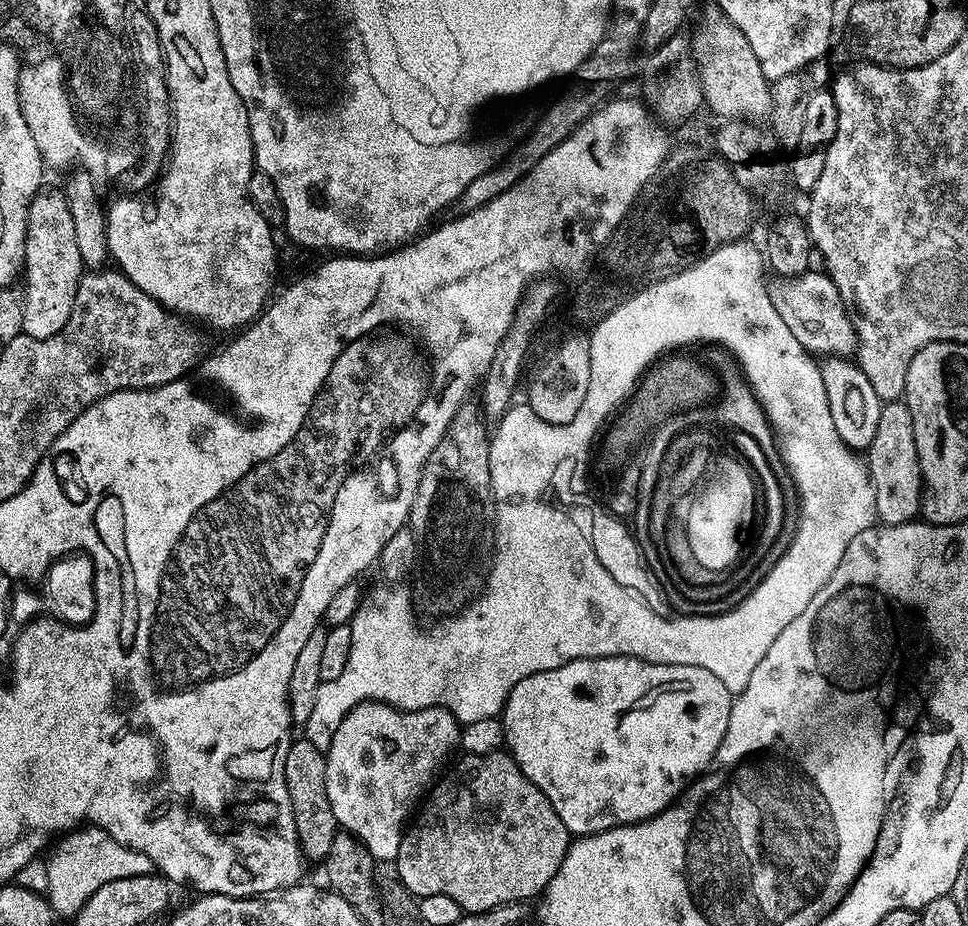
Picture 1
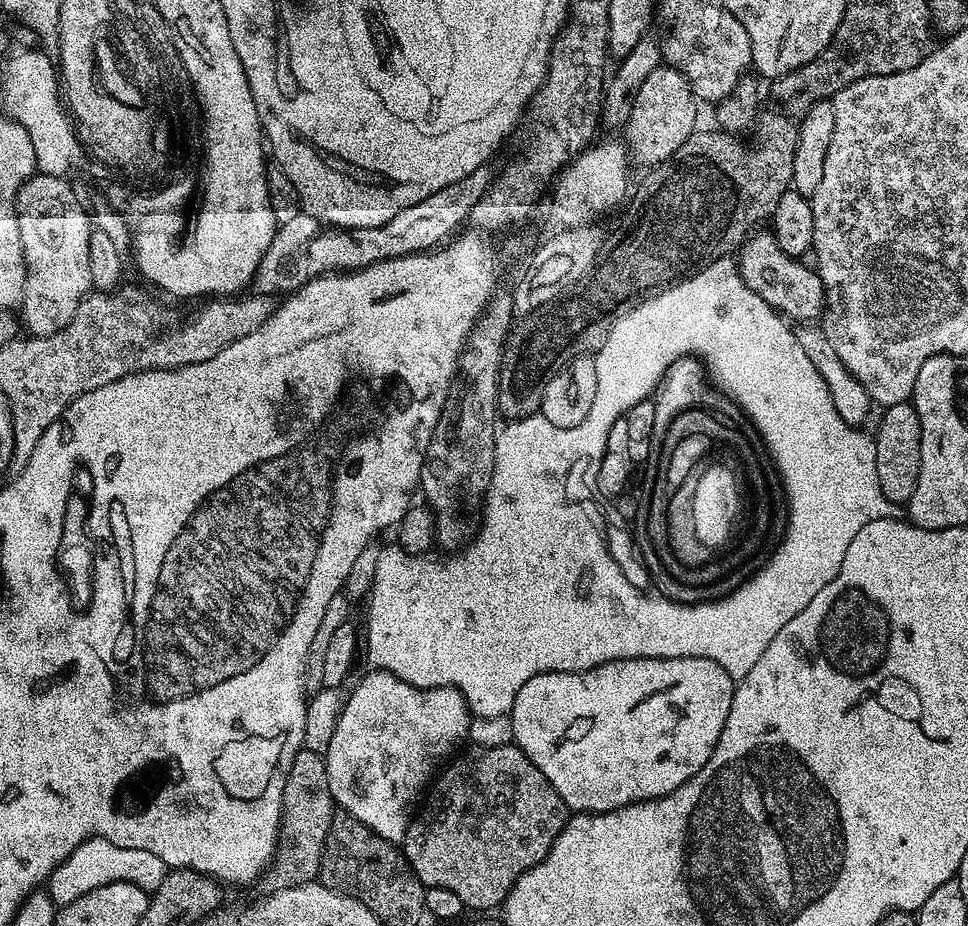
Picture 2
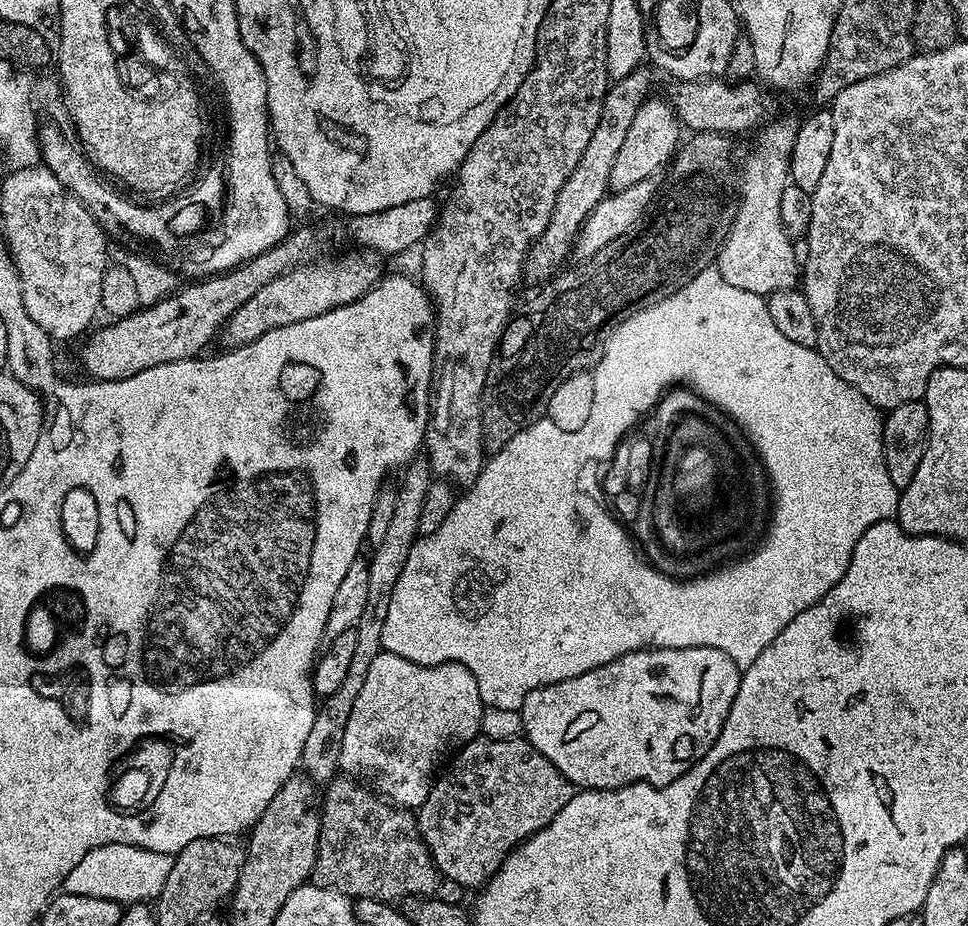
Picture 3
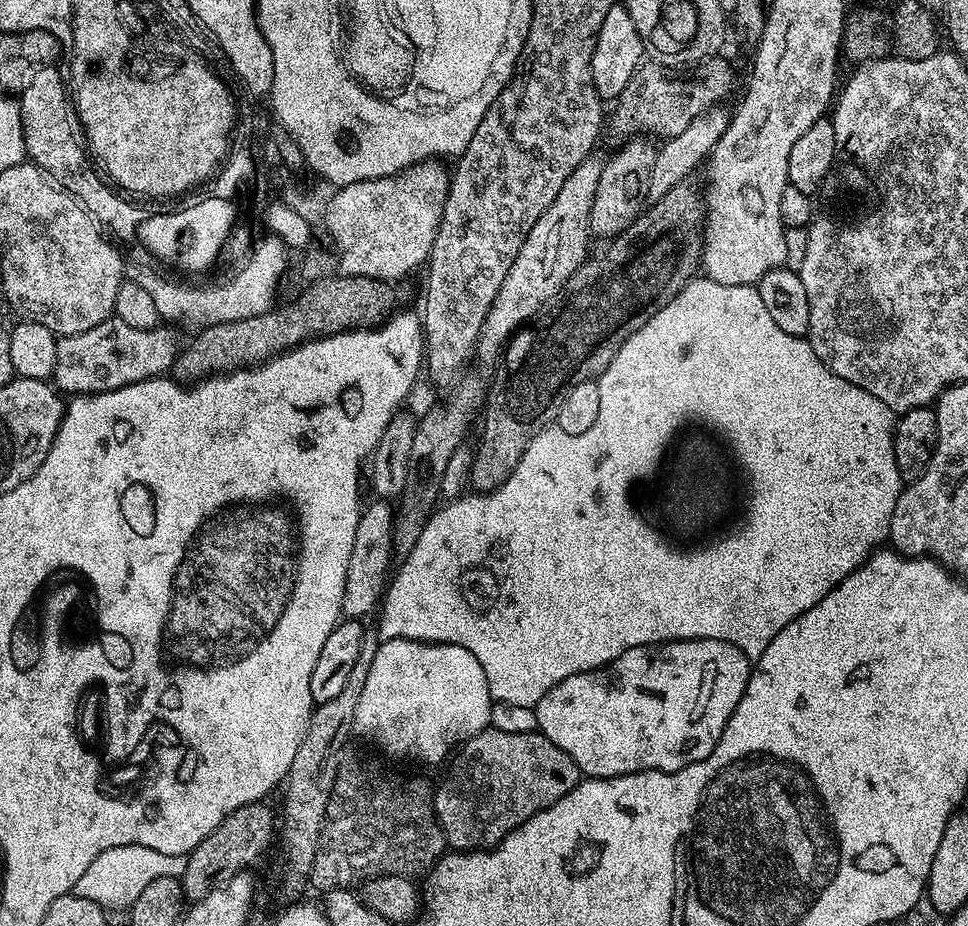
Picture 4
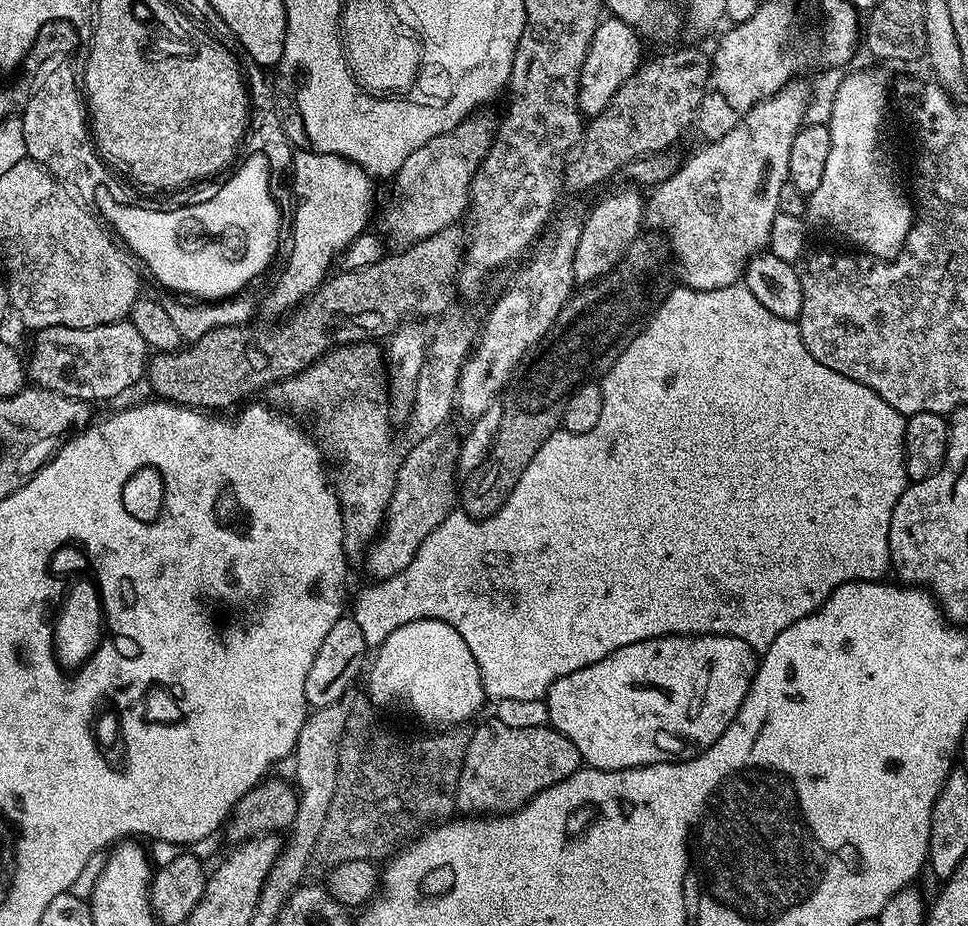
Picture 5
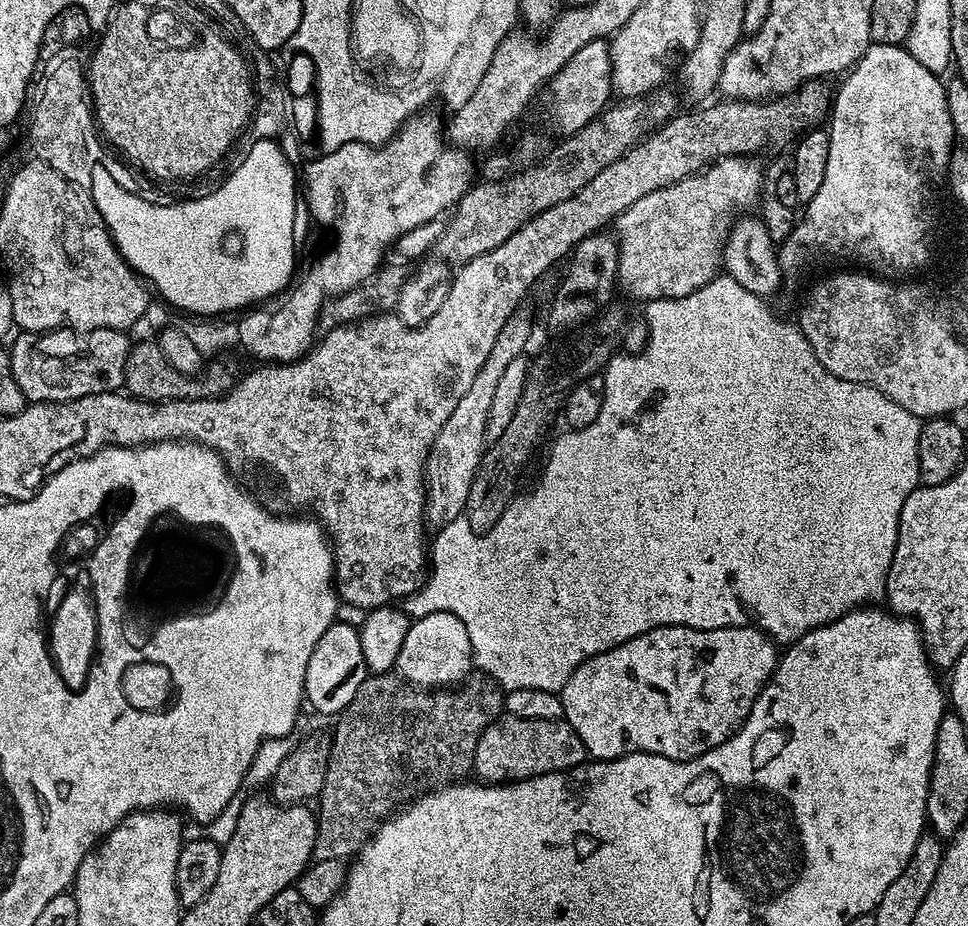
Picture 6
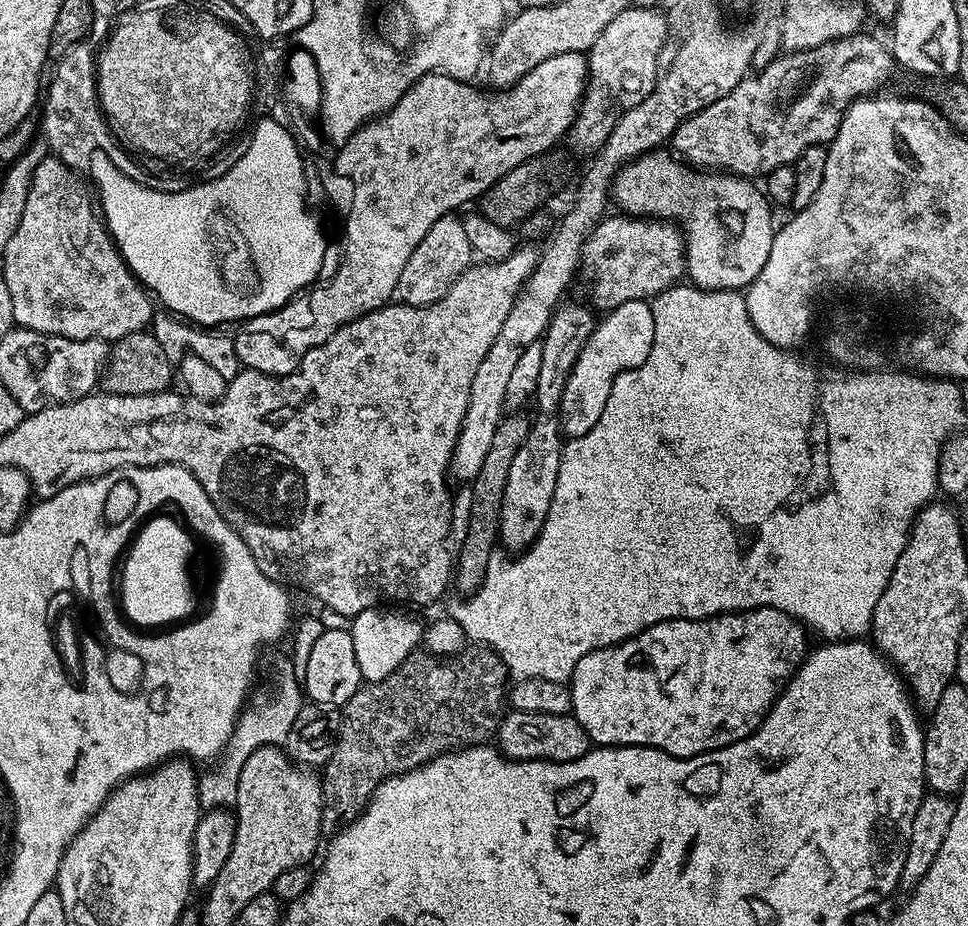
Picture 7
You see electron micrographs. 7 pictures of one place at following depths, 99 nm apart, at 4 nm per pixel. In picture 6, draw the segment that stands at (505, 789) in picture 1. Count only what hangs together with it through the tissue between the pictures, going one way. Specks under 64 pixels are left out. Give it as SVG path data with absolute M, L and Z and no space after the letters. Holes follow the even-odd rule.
M501 714L496 717L496 721L478 738L478 746L474 750L472 759L472 772L480 780L485 780L488 786L494 784L511 785L513 780L529 780L542 774L551 772L569 772L570 769L585 763L588 751L586 746L582 746L582 738L574 734L574 730L563 719L559 720L535 720L534 718L518 718Z

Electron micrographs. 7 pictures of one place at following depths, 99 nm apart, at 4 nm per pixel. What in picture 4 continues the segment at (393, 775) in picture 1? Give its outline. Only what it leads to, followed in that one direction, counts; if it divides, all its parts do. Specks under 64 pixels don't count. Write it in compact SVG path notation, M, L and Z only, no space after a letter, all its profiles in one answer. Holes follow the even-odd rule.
M402 638L380 640L376 645L374 662L370 662L366 687L362 689L358 707L354 709L352 726L357 737L360 735L369 740L388 756L417 760L420 764L440 764L467 740L489 727L493 703L490 686L486 686L486 674L482 674L478 658L474 658L470 650L457 644L424 644L421 640Z

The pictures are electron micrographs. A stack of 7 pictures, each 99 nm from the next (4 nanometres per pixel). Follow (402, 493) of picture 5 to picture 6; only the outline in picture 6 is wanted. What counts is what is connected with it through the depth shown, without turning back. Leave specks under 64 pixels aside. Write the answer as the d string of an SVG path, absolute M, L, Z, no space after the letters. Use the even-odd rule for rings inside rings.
M513 314L506 326L498 333L494 347L490 349L490 358L482 362L482 370L474 377L470 390L462 394L458 406L446 418L442 430L438 430L438 438L434 438L432 448L428 451L428 460L424 464L424 519L432 530L445 528L454 518L464 515L466 498L470 498L470 482L474 482L474 474L486 451L486 428L490 418L490 405L497 390L498 382L506 366L514 362L514 358L525 355L529 350L528 339L532 336L532 324L521 314Z

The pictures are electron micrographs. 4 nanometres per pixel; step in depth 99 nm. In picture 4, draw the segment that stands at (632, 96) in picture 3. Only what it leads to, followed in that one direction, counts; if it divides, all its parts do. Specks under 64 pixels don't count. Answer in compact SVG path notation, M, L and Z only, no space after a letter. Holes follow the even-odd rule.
M593 154L562 182L562 190L554 202L534 222L530 234L518 250L518 258L510 266L510 274L502 278L502 286L490 306L486 322L482 322L480 337L476 343L475 359L484 364L495 365L513 335L520 331L533 318L539 317L563 292L568 279L589 259L588 240L590 241L590 210L594 206L594 194L598 194L598 178L602 178L605 161Z

